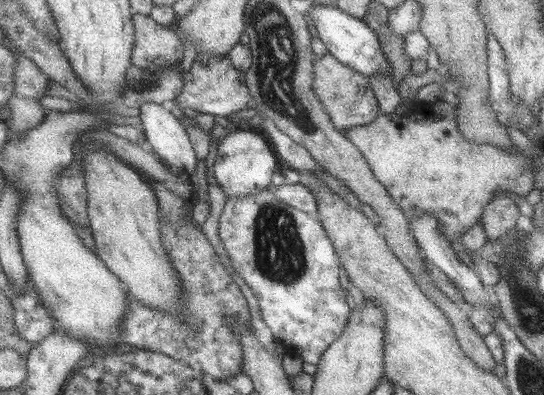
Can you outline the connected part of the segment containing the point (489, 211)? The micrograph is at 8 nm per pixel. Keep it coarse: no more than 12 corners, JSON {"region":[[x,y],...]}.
{"region":[[495,198],[482,209],[486,241],[496,241],[515,229],[516,205]]}

